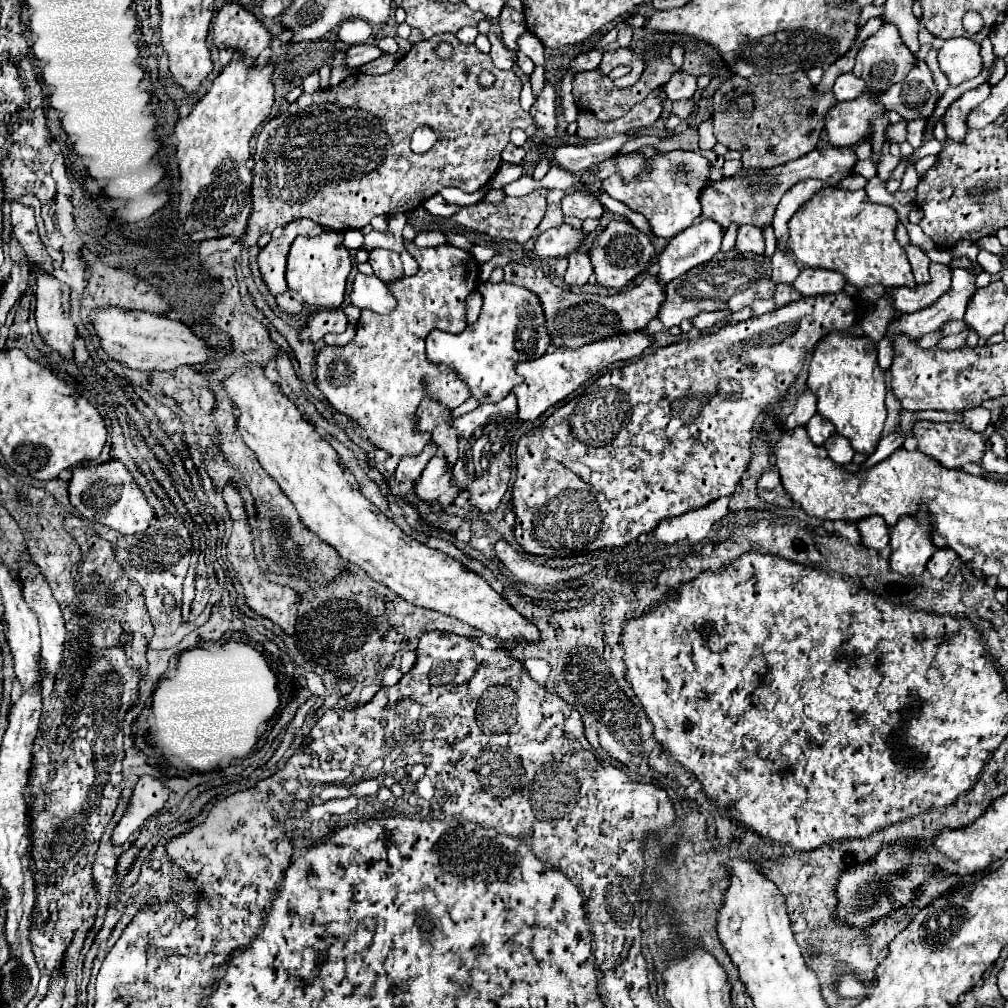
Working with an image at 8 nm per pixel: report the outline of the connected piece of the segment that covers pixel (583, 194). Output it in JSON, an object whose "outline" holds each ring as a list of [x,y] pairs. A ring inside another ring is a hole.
{"outline":[[[578,187],[576,193],[568,193],[562,199],[562,213],[566,217],[578,217],[578,219],[600,219],[604,209],[600,201],[594,197],[592,191]]]}

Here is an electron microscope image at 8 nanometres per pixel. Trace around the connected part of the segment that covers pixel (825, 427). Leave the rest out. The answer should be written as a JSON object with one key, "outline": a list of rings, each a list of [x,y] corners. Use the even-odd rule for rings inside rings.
{"outline":[[[814,415],[808,423],[806,423],[806,431],[808,431],[808,437],[816,443],[816,445],[822,445],[832,433],[834,433],[834,425],[826,423],[826,419],[822,419],[822,415]]]}

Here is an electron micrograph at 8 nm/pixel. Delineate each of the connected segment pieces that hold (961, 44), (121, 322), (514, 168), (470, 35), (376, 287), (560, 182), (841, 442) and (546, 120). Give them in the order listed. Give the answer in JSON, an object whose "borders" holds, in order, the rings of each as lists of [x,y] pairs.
{"borders":[[[[948,39],[938,51],[938,63],[942,73],[948,77],[950,85],[956,87],[972,77],[978,77],[982,71],[980,45],[972,39]]],[[[96,307],[90,311],[90,321],[108,357],[130,369],[170,371],[180,365],[204,363],[212,355],[212,349],[208,349],[206,343],[196,337],[184,323],[164,315],[124,307]]],[[[502,163],[500,169],[498,169],[498,173],[494,175],[491,181],[491,189],[502,189],[504,185],[515,181],[518,177],[522,177],[524,173],[526,173],[526,165],[524,165],[524,163],[520,163],[520,165],[514,165],[514,163]]],[[[465,26],[457,32],[456,37],[458,37],[458,40],[464,44],[473,44],[478,33],[477,27]]],[[[362,273],[356,275],[354,289],[350,293],[350,303],[360,307],[360,309],[368,307],[376,313],[390,313],[396,307],[394,297],[386,289],[384,281],[374,277],[374,275],[368,277],[368,275],[362,275]]],[[[550,167],[550,171],[546,173],[546,177],[540,181],[540,187],[546,189],[562,189],[562,191],[570,191],[574,187],[578,179],[574,175],[570,175],[568,171],[562,171],[560,167]]],[[[834,433],[826,443],[824,443],[824,449],[828,451],[830,459],[836,461],[838,465],[846,465],[852,461],[852,455],[854,455],[854,449],[850,447],[850,441],[838,433]]],[[[552,83],[544,85],[544,91],[540,93],[540,97],[530,107],[530,115],[532,115],[534,123],[548,137],[556,135],[556,127],[558,127],[558,123],[556,123],[556,89]]]]}

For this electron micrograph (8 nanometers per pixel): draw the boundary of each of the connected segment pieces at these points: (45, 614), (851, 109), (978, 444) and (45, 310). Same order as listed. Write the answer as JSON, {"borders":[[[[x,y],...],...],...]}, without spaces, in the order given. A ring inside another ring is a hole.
{"borders":[[[[30,561],[22,567],[24,579],[24,601],[36,613],[40,623],[40,637],[42,637],[42,673],[46,677],[56,677],[62,667],[62,653],[64,653],[64,619],[58,607],[58,601],[52,597],[48,583],[44,581],[38,567]]],[[[862,95],[860,99],[836,103],[824,117],[824,131],[832,145],[850,147],[870,133],[872,119],[880,115],[882,109],[868,95]]],[[[918,421],[912,433],[918,441],[918,451],[948,469],[962,469],[964,463],[976,463],[982,459],[982,449],[986,443],[982,433],[976,433],[962,423]]],[[[38,271],[36,275],[36,323],[42,341],[58,351],[60,357],[74,357],[74,341],[76,327],[70,319],[68,307],[70,289],[66,283],[56,281],[46,271]]]]}

